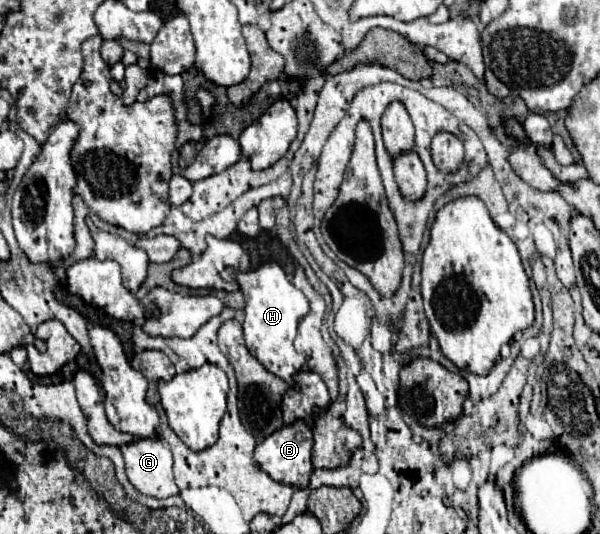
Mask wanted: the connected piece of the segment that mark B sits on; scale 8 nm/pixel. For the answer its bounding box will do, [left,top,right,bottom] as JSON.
[254,421,312,487]

